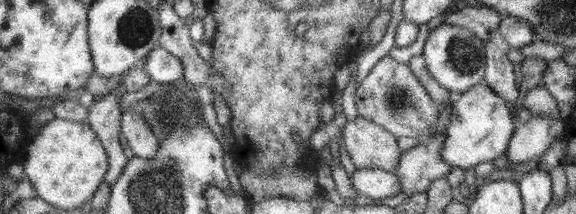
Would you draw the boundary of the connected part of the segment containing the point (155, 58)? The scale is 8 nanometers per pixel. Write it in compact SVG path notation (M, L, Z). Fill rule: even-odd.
M160 46L148 54L148 59L142 68L157 83L173 86L184 84L185 66L181 63L181 59Z

